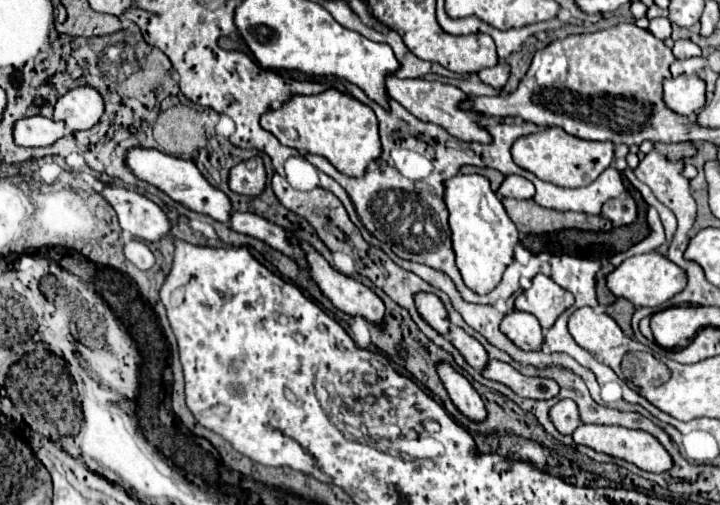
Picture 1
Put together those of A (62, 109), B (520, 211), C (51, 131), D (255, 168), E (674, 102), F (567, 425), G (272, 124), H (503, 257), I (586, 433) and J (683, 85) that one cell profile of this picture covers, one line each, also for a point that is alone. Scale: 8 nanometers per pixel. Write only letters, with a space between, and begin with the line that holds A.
A
B
C
D
E J
F
G
H
I

